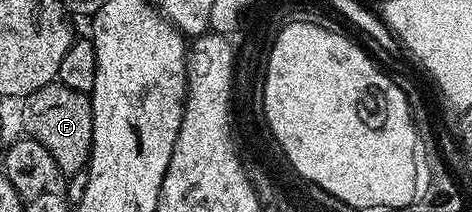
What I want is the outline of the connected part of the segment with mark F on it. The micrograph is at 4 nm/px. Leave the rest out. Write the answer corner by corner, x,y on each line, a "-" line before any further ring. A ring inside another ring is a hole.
53,81
27,95
23,103
27,138
37,139
42,145
46,145
50,157
54,157
64,176
71,177
74,173
85,170
92,155
94,121
91,98
85,92
75,91

